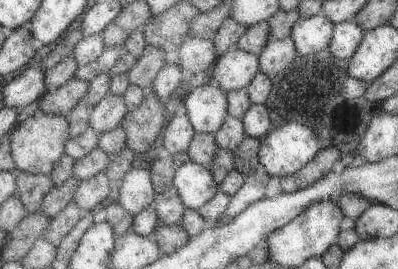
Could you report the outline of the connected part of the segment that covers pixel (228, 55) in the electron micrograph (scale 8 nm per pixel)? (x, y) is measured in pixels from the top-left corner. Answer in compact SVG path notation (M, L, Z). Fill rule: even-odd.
M230 48L224 54L221 54L212 64L212 72L207 82L208 85L218 86L225 93L243 89L258 72L257 55L244 52L243 50Z

